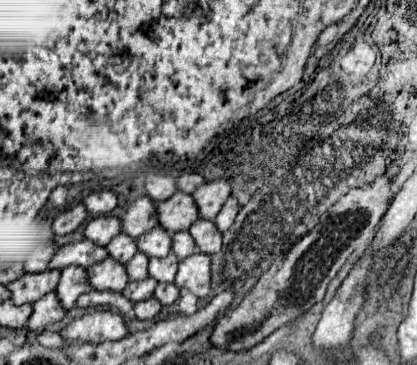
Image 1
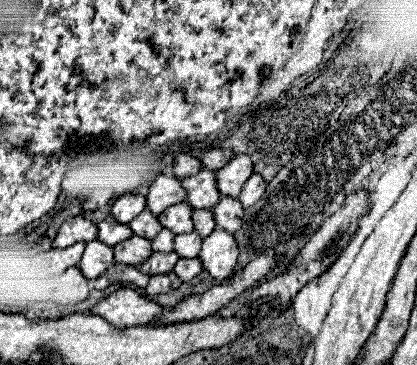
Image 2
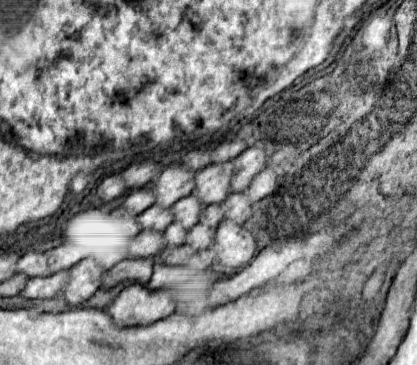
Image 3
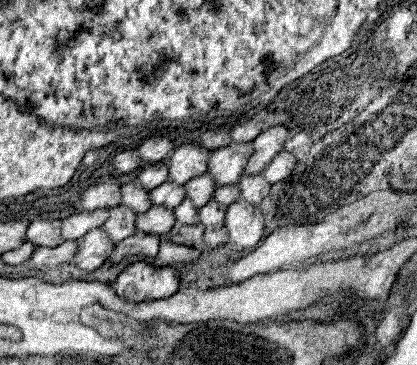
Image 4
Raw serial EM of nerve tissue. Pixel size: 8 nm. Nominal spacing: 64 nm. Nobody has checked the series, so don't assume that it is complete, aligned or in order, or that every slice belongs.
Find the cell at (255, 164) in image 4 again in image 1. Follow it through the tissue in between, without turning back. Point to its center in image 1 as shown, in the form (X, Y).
(210, 199)

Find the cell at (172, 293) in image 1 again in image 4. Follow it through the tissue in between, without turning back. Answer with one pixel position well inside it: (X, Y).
(214, 235)

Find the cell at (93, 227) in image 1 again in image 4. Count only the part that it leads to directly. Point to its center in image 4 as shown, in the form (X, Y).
(156, 174)

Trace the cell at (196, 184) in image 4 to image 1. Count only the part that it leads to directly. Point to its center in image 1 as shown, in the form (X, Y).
(157, 244)

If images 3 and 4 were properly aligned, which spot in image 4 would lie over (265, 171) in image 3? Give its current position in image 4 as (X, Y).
(277, 158)

